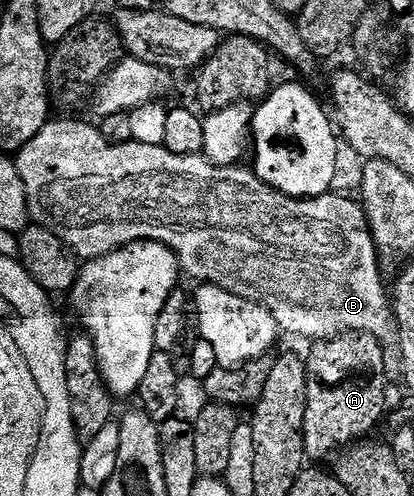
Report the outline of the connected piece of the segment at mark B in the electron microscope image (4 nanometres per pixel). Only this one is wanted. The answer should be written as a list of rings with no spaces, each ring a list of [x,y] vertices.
[[[57,119],[46,123],[44,129],[35,133],[27,145],[23,145],[16,152],[19,177],[23,177],[23,189],[27,189],[27,209],[29,218],[36,226],[45,227],[55,237],[65,242],[78,260],[88,261],[98,259],[107,253],[117,251],[126,243],[135,243],[138,239],[157,239],[164,231],[173,227],[173,239],[171,246],[177,253],[181,270],[187,276],[198,279],[196,282],[211,287],[222,287],[231,293],[235,293],[244,299],[250,299],[252,303],[263,305],[275,317],[278,328],[282,332],[290,331],[293,335],[306,335],[309,339],[321,339],[329,341],[340,331],[370,331],[373,335],[381,335],[385,330],[392,328],[395,323],[394,310],[391,306],[391,295],[381,284],[381,267],[377,264],[379,259],[378,247],[373,243],[372,233],[369,231],[368,221],[365,219],[365,211],[362,204],[356,198],[346,197],[344,194],[330,193],[320,195],[314,199],[292,199],[290,195],[284,195],[271,185],[267,185],[252,170],[244,166],[218,167],[217,164],[200,155],[176,155],[162,145],[143,145],[142,143],[108,143],[103,137],[100,126],[89,123],[80,123],[77,119]]]

